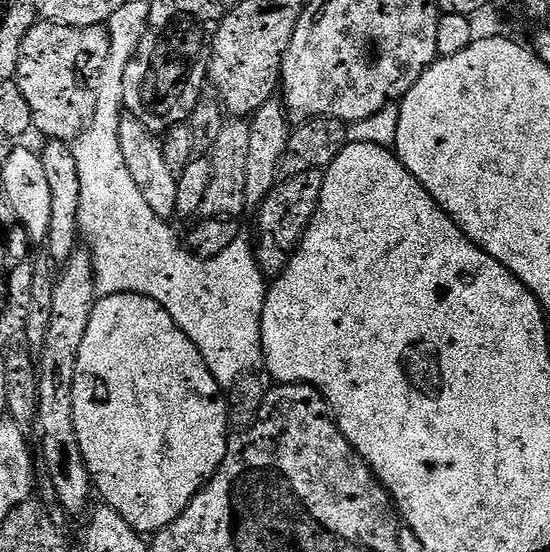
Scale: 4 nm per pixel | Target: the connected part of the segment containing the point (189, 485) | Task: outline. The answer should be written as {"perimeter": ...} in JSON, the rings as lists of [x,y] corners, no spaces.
{"perimeter":[[[116,293],[110,297],[101,297],[91,313],[75,367],[74,425],[79,447],[82,449],[82,457],[92,477],[92,484],[98,494],[101,492],[100,500],[110,505],[119,515],[123,515],[123,519],[131,523],[133,530],[142,535],[156,535],[166,529],[172,521],[179,519],[179,515],[184,513],[194,495],[199,493],[201,488],[217,474],[217,469],[227,455],[231,440],[229,403],[226,394],[219,391],[217,380],[211,375],[203,355],[158,301],[138,293]]]}

